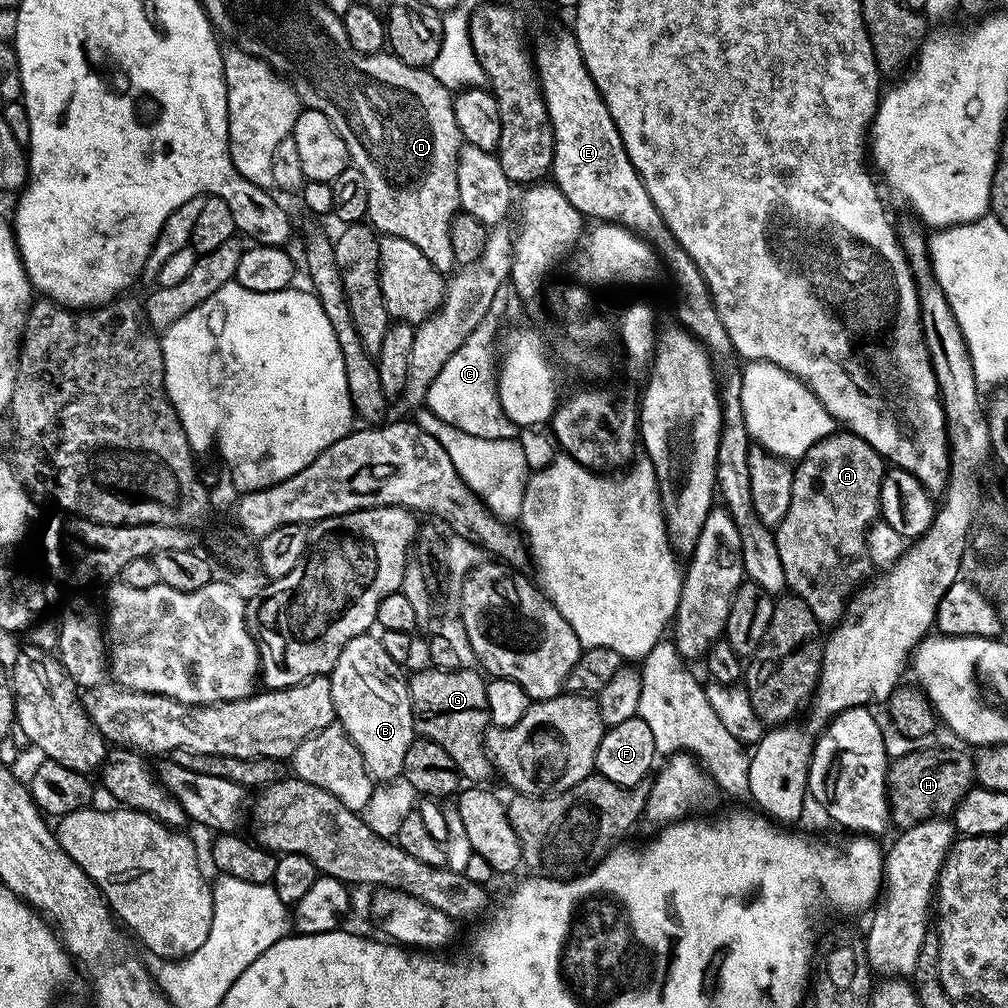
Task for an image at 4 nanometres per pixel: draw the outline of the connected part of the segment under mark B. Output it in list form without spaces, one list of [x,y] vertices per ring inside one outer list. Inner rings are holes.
[[[365,634],[350,638],[350,642],[342,646],[342,654],[338,654],[338,662],[330,673],[336,720],[346,730],[354,746],[358,746],[358,754],[362,754],[362,762],[376,782],[391,781],[403,773],[406,750],[410,750],[414,739],[412,696],[408,693],[405,677],[400,677],[400,672],[401,665],[393,662],[390,654],[386,654],[386,646],[382,646],[379,635]]]

